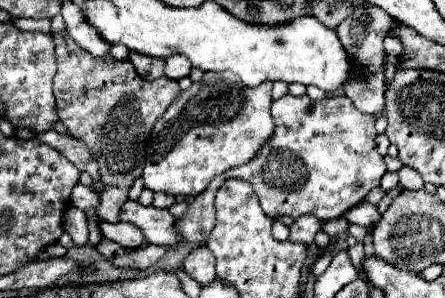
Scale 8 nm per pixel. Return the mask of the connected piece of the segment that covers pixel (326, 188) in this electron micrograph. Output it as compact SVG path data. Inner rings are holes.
M283 96L273 102L271 108L273 120L275 120L275 136L261 148L259 156L255 160L235 166L219 176L215 176L205 192L193 198L187 214L179 220L179 228L183 228L185 242L205 242L211 230L215 228L215 194L221 188L221 184L229 178L243 178L255 186L255 192L259 196L261 208L271 218L279 216L291 216L297 220L303 214L313 214L321 222L341 218L347 210L357 206L365 200L365 196L381 184L381 178L387 172L387 166L383 162L383 156L375 150L375 116L359 112L347 96L337 98L323 98L323 100L311 100L309 96Z

